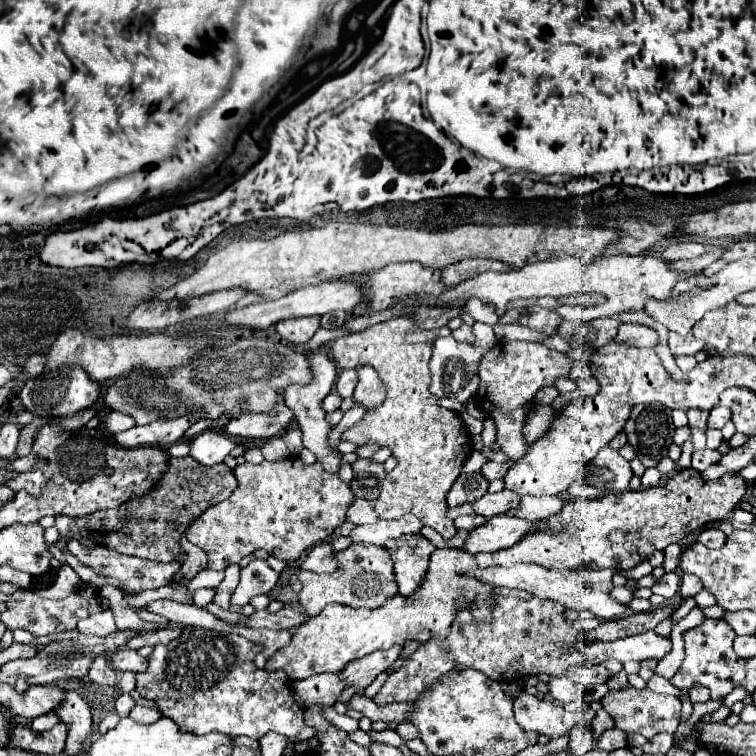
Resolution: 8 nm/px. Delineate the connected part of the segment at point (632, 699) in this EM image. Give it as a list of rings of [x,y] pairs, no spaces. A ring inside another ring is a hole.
[[[626,686],[624,690],[610,690],[604,696],[604,708],[606,712],[616,720],[616,726],[624,732],[638,732],[644,734],[646,738],[656,736],[658,732],[668,732],[674,734],[674,730],[680,724],[680,700],[676,696],[664,696],[656,694],[648,688],[636,690],[634,686]]]

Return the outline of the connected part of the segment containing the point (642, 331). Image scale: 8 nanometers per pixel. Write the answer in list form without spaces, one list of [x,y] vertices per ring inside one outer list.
[[[620,324],[616,342],[626,342],[626,344],[632,344],[638,348],[644,348],[644,346],[652,348],[658,342],[658,334],[656,334],[656,330],[652,330],[644,324]]]

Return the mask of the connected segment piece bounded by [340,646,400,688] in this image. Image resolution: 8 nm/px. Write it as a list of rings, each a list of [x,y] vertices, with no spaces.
[[[394,646],[388,652],[374,652],[360,660],[352,660],[344,666],[344,670],[340,672],[340,678],[346,682],[346,686],[366,688],[368,684],[372,684],[372,680],[380,672],[384,672],[392,666],[392,662],[398,658],[398,654],[400,654],[400,646]]]

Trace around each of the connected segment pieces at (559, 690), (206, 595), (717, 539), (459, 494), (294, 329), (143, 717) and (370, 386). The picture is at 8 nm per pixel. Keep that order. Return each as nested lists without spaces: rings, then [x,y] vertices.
[[[552,676],[548,682],[548,688],[550,688],[548,694],[558,702],[572,702],[574,700],[574,684],[564,676],[562,678]]]
[[[200,588],[200,590],[194,592],[194,604],[196,606],[206,606],[208,602],[214,600],[214,594],[216,594],[214,588]]]
[[[708,526],[708,528],[698,532],[696,542],[704,544],[704,546],[710,546],[710,548],[722,548],[724,542],[726,542],[726,534],[722,530],[718,530],[716,526]]]
[[[480,472],[460,474],[448,492],[448,506],[458,506],[464,502],[474,502],[488,492],[488,480]]]
[[[304,316],[304,318],[280,320],[280,322],[274,324],[274,328],[284,340],[288,340],[292,344],[304,344],[320,328],[320,316]]]
[[[134,706],[132,712],[130,712],[130,718],[136,720],[136,722],[142,722],[142,724],[152,724],[160,718],[160,710],[158,708],[150,708],[150,706]]]
[[[358,366],[356,372],[358,372],[358,386],[354,390],[354,400],[372,410],[378,402],[382,402],[384,386],[378,374],[372,370],[372,366]]]

